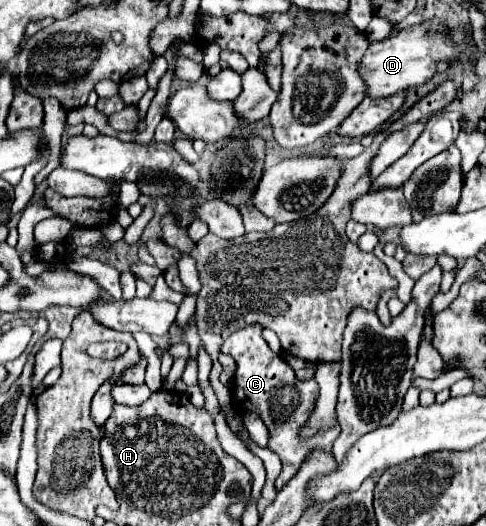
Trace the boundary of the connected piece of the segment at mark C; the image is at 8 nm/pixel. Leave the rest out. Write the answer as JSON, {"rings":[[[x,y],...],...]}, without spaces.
{"rings":[[[249,325],[231,333],[223,345],[221,353],[227,353],[235,359],[237,369],[231,383],[231,393],[241,413],[257,413],[269,429],[269,449],[275,451],[283,461],[283,471],[275,481],[275,489],[281,491],[283,485],[297,473],[305,455],[305,439],[299,437],[301,427],[307,425],[311,417],[319,391],[317,381],[299,381],[295,379],[293,369],[269,349],[267,341],[261,335],[261,325]]]}

